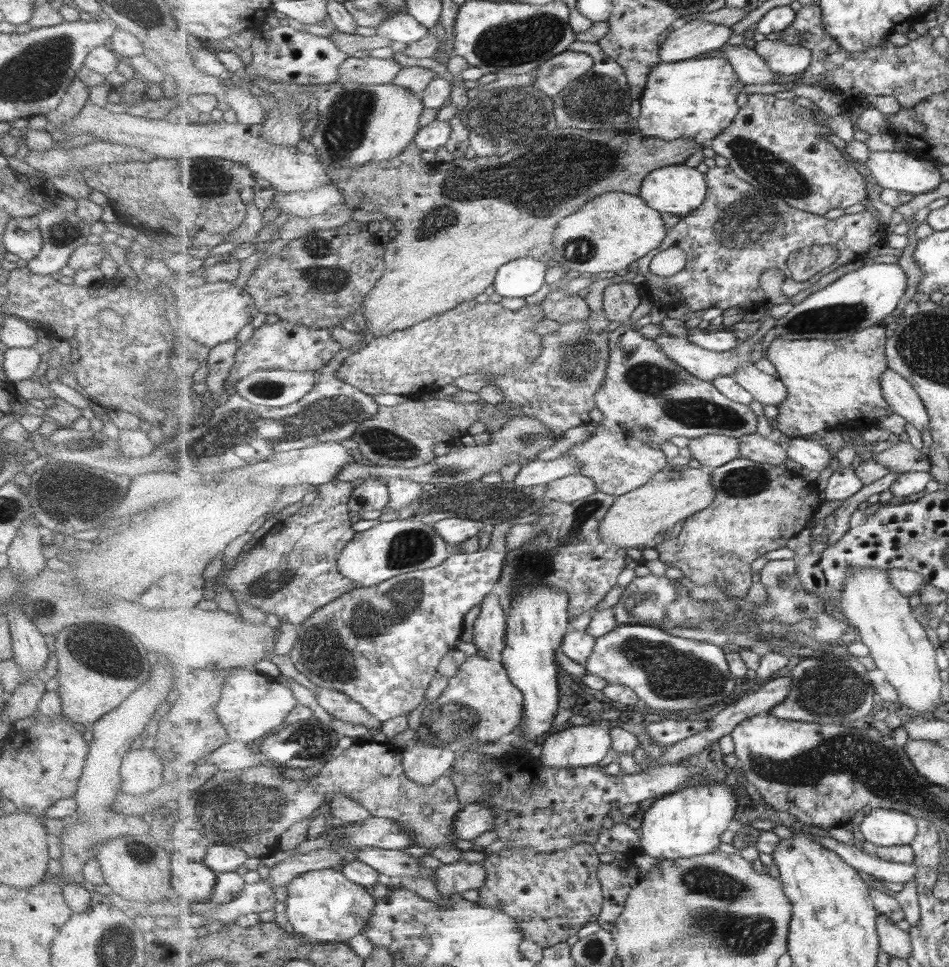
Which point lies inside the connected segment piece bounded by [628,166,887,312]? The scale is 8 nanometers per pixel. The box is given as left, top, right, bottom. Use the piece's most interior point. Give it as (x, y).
(739, 232)

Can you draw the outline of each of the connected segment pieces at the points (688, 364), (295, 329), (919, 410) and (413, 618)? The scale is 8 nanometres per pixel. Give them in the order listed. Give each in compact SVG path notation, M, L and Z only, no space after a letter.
M773 316L765 318L765 324L762 326L762 322L757 328L757 330L748 336L748 338L739 345L739 347L733 348L730 351L725 352L715 352L706 348L701 348L696 344L693 344L688 337L680 338L677 336L672 336L667 333L661 333L656 336L656 343L660 350L672 358L677 364L683 365L685 370L693 373L695 376L699 377L701 380L707 380L709 382L714 381L720 376L734 376L736 370L740 367L741 363L751 360L751 346L756 342L759 342L777 324L777 320Z
M287 321L264 324L254 329L252 337L237 351L236 361L226 380L226 389L234 391L235 384L258 370L286 370L297 372L320 371L335 358L343 346L327 329L311 328Z
M887 367L881 382L884 397L894 412L904 416L908 423L913 423L920 431L925 428L931 432L927 407L911 381L894 368Z
M508 520L495 521L494 524L492 540L486 550L451 555L437 567L415 570L371 588L359 587L327 603L307 622L296 626L299 636L289 654L292 663L315 686L348 694L379 722L408 715L427 698L428 688L443 658L455 650L463 632L465 614L498 591L509 550L507 531L514 525Z

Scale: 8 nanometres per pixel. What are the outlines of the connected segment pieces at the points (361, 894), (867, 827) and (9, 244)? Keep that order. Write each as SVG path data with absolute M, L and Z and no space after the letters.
M333 868L312 870L294 878L286 885L285 915L296 934L319 943L347 943L362 934L364 926L373 916L377 899L369 888L349 880L342 871Z
M874 808L860 824L864 840L877 846L898 847L910 845L917 836L917 819L897 809Z
M36 217L9 220L2 236L4 249L21 260L28 261L33 258L42 245L42 236L36 224Z

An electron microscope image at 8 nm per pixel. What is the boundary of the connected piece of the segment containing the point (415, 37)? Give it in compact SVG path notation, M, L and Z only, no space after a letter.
M405 8L402 12L384 20L383 25L376 30L377 35L405 45L425 39L429 32L430 28L423 26L422 22L411 16Z

